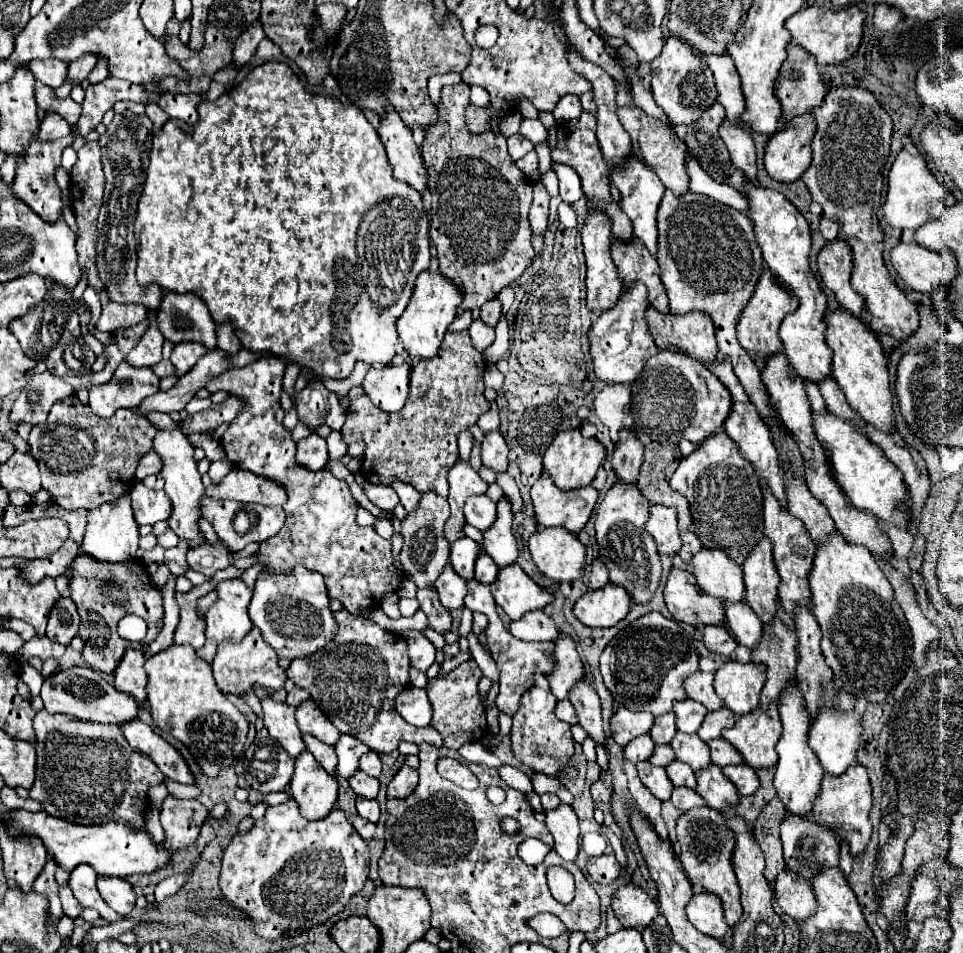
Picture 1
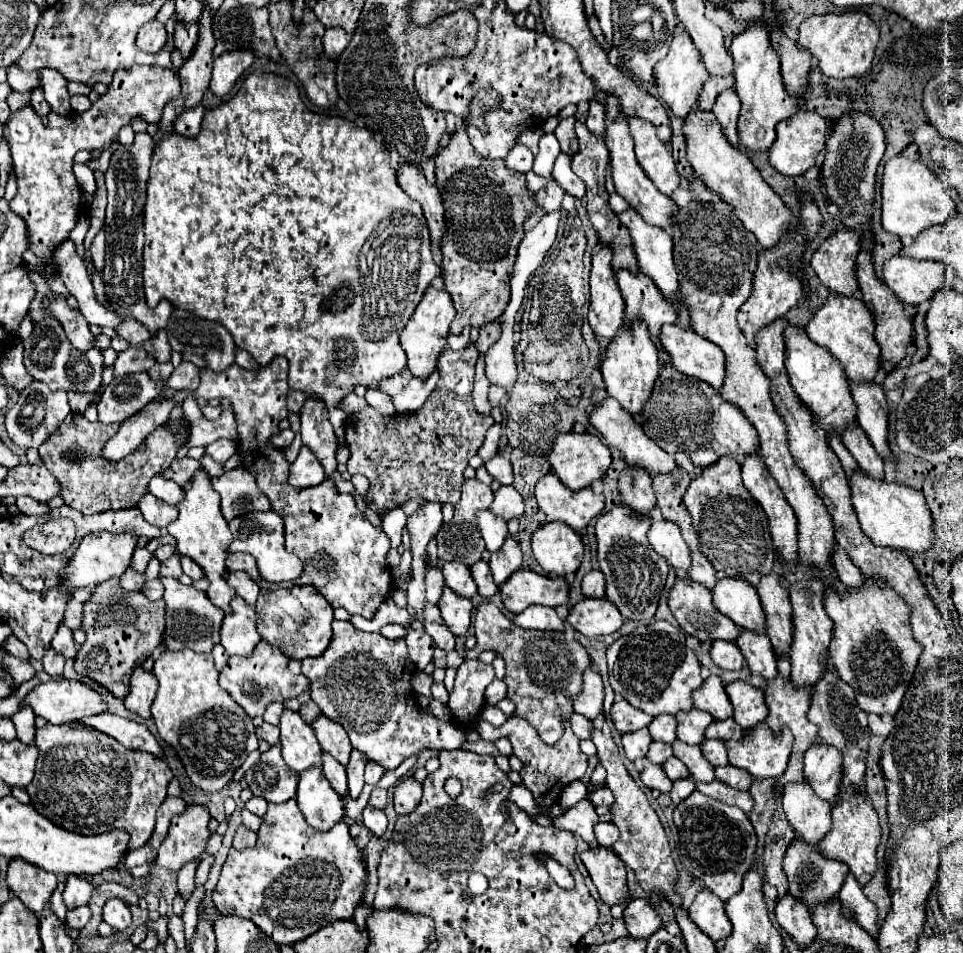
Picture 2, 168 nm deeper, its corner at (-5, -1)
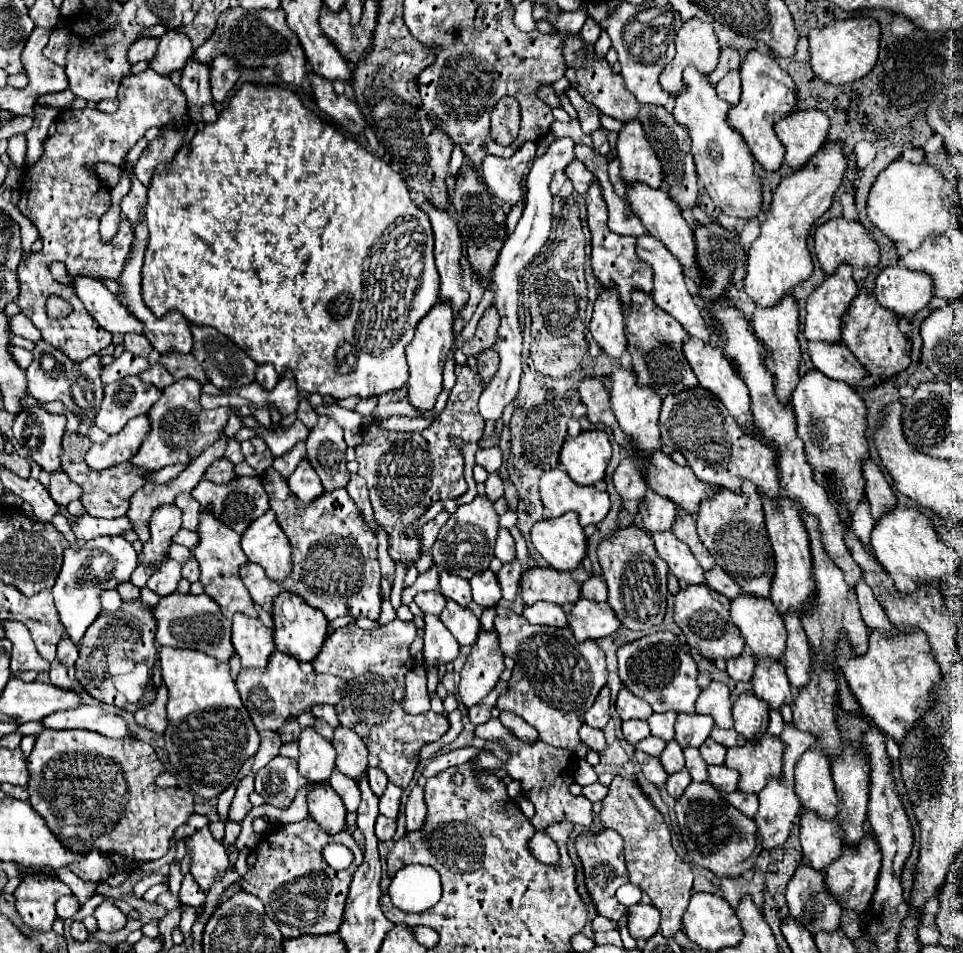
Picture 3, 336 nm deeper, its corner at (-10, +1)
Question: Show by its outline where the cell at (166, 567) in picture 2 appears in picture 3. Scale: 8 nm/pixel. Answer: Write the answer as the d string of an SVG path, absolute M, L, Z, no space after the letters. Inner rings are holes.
M167 559L147 581L147 587L165 597L165 595L171 595L175 589L177 589L177 583L181 579L181 563L177 563L175 559Z

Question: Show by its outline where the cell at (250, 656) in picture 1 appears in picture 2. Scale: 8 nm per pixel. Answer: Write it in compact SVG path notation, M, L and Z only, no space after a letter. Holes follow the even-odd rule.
M260 641L252 655L248 657L240 657L240 655L232 655L228 659L228 665L220 671L220 687L224 691L228 691L232 695L232 699L236 699L240 703L240 707L250 715L262 715L266 705L272 701L284 701L284 699L292 699L298 697L302 691L310 689L308 679L304 679L302 675L292 675L288 671L288 657L278 649L272 647L266 641Z

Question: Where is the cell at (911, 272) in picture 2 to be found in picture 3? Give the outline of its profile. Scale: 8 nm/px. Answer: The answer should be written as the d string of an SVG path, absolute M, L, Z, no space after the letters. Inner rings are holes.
M899 265L885 267L875 279L873 293L897 317L911 317L931 301L931 277L911 273Z

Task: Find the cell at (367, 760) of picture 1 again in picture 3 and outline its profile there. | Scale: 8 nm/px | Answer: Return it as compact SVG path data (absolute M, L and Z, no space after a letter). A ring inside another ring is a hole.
M369 769L369 771L367 771L367 779L369 779L369 785L371 785L371 791L373 791L377 797L381 797L383 791L385 791L385 787L387 787L387 777L385 777L385 773L383 773L381 769Z

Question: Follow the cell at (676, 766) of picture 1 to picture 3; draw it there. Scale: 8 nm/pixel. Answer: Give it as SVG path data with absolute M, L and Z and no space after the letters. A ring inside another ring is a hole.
M669 741L669 743L667 743L667 747L665 747L665 751L661 753L659 761L661 761L661 765L663 765L663 769L665 769L667 773L677 773L677 771L685 769L683 749L681 749L675 741Z

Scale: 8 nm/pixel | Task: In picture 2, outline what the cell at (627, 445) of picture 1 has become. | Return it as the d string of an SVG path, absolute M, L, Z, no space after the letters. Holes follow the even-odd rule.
M636 465L622 469L618 477L618 489L624 497L624 503L642 515L650 515L654 509L654 493L650 475Z

